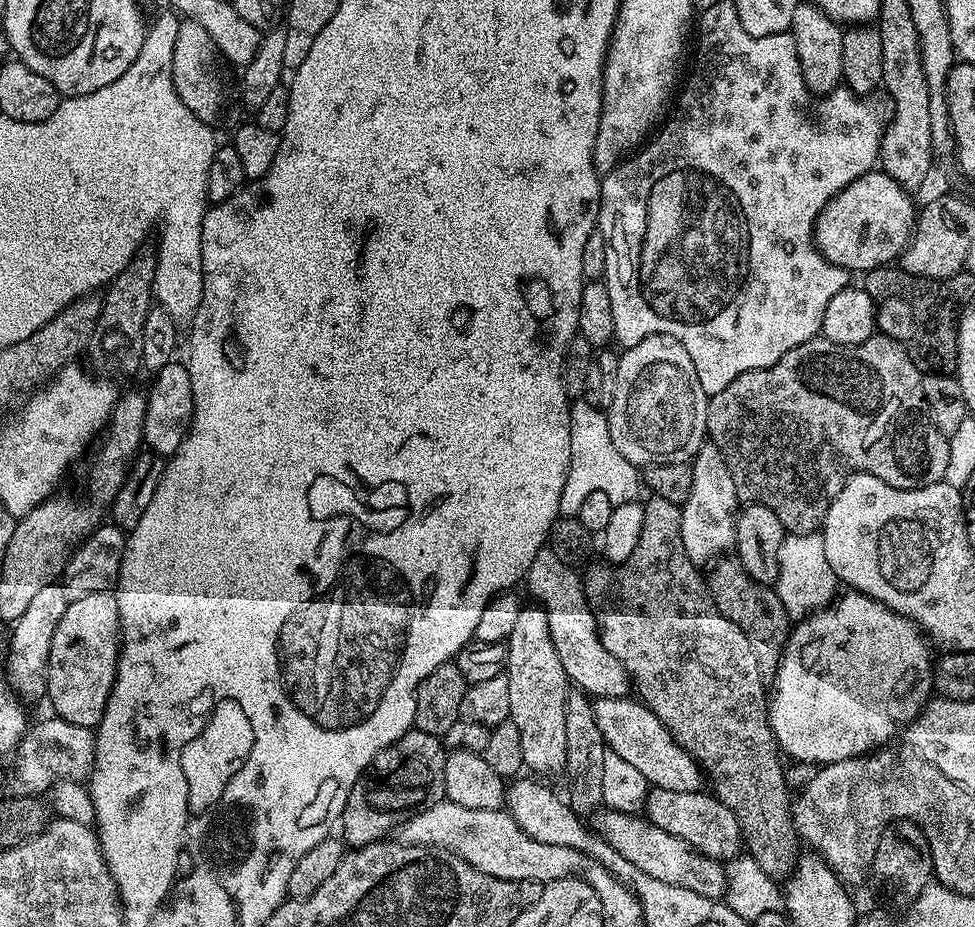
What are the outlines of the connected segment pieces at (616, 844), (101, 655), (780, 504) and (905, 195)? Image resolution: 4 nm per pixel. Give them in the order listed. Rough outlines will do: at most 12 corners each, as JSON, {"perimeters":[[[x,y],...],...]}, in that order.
{"perimeters":[[[600,810],[594,831],[652,878],[725,895],[725,865],[643,815]],[[112,592],[69,599],[47,703],[95,729],[120,657]],[[817,338],[708,401],[741,505],[820,532],[944,480],[908,351]],[[882,170],[816,216],[816,248],[849,274],[891,265],[917,205]]]}

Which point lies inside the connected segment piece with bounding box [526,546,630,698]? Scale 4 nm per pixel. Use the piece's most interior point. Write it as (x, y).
(558, 589)

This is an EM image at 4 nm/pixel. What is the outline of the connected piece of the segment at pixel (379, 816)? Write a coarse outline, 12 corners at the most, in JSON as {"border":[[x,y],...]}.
{"border":[[441,737],[383,749],[338,821],[349,849],[445,799]]}

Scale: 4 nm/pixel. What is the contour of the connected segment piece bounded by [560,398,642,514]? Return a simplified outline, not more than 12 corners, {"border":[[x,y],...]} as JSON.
{"border":[[570,407],[570,466],[561,513],[602,490],[637,499],[642,476],[610,438],[605,409]]}

